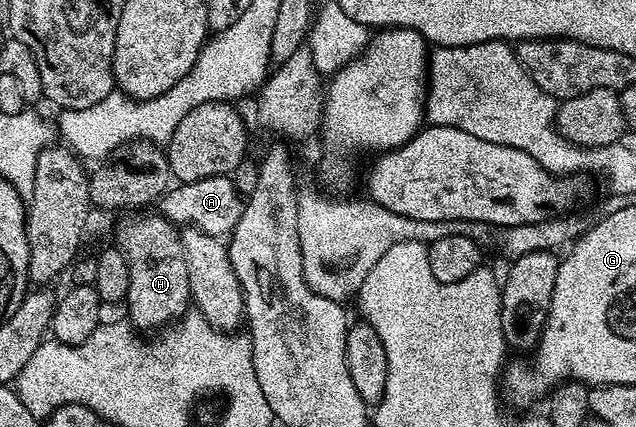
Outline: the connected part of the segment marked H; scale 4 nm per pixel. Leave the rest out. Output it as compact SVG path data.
M149 212L138 213L141 214L138 218L129 218L121 226L121 234L125 237L123 249L131 272L131 288L127 299L129 315L127 318L138 331L153 330L152 332L157 332L176 322L182 314L190 309L191 295L189 277L187 276L187 260L183 260L183 244L178 227L161 217L160 213L145 213Z

